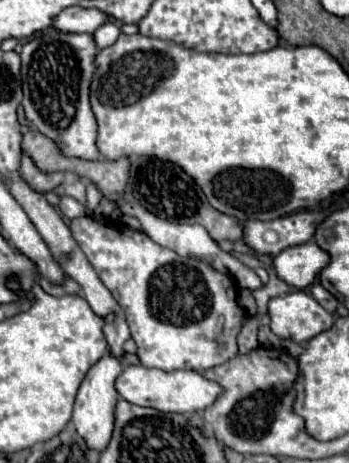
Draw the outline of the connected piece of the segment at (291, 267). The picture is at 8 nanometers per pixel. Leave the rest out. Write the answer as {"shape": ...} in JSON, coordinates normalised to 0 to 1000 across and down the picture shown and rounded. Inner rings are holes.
{"shape":[[[900,521],[825,533],[785,551],[785,585],[797,603],[848,624],[888,620],[928,568],[940,568],[940,551],[928,551],[928,542],[917,542]]]}

